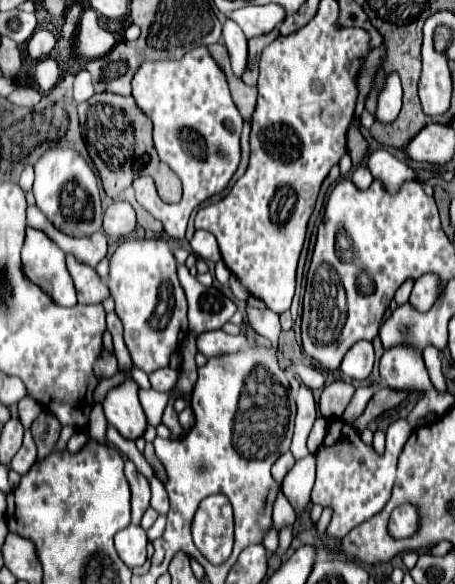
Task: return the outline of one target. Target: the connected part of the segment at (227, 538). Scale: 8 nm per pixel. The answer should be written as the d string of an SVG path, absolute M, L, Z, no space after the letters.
M210 495L200 503L192 521L192 537L198 551L212 563L224 563L232 553L234 521L232 505L224 495Z

